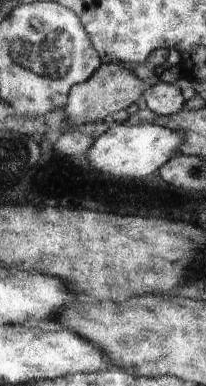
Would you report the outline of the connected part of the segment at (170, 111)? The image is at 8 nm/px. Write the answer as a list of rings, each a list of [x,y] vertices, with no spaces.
[[[160,82],[146,86],[143,106],[151,112],[169,116],[178,113],[185,106],[185,100],[177,83]]]

